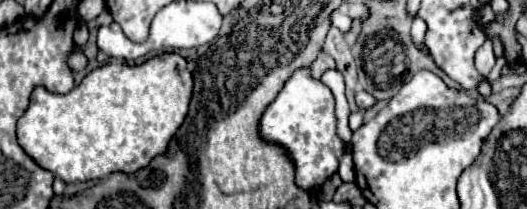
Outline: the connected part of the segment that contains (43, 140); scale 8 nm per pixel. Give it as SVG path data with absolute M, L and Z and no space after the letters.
M178 54L154 56L140 66L112 62L86 74L86 78L68 94L54 94L42 86L36 86L32 90L28 110L18 120L18 144L38 166L50 170L66 184L100 180L112 172L134 174L142 166L148 166L154 156L166 150L170 138L176 134L188 114L190 98L192 74L186 68L186 60Z

